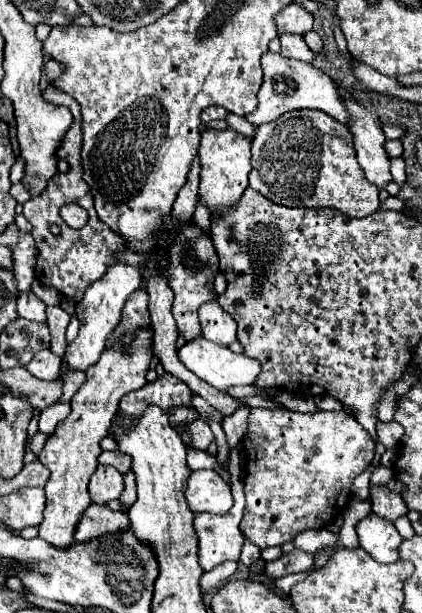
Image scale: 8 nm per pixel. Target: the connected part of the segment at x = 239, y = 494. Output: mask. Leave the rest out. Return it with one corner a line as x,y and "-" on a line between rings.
238,449
230,451
230,477
232,477
232,495
234,495
234,505
228,513
216,515
216,513
198,513
194,519
198,543
200,543
200,565
204,565
204,571
210,571
218,563
224,563
228,559
238,561
242,545
244,545
244,535
240,531
240,519
244,511
244,459

